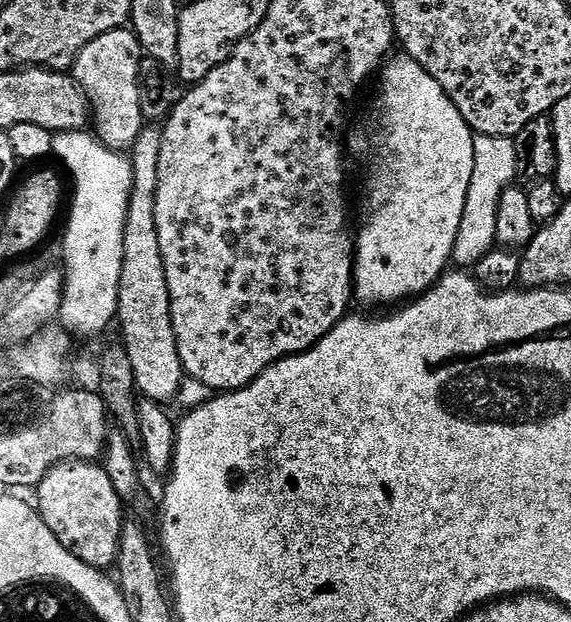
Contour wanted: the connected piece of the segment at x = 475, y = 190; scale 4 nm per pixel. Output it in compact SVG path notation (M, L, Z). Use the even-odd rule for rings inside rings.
M476 136L473 147L473 179L469 179L465 215L461 215L461 227L457 231L453 254L456 266L473 267L496 248L497 203L501 203L501 195L516 180L518 171L514 137Z

